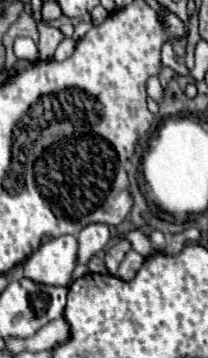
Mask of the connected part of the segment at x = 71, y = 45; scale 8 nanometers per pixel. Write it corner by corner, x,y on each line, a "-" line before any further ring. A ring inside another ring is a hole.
64,39
64,41
58,45
54,59
56,59
56,61
64,61
64,59
68,59
68,57
74,53
74,49
76,49
76,41
74,41
74,39

